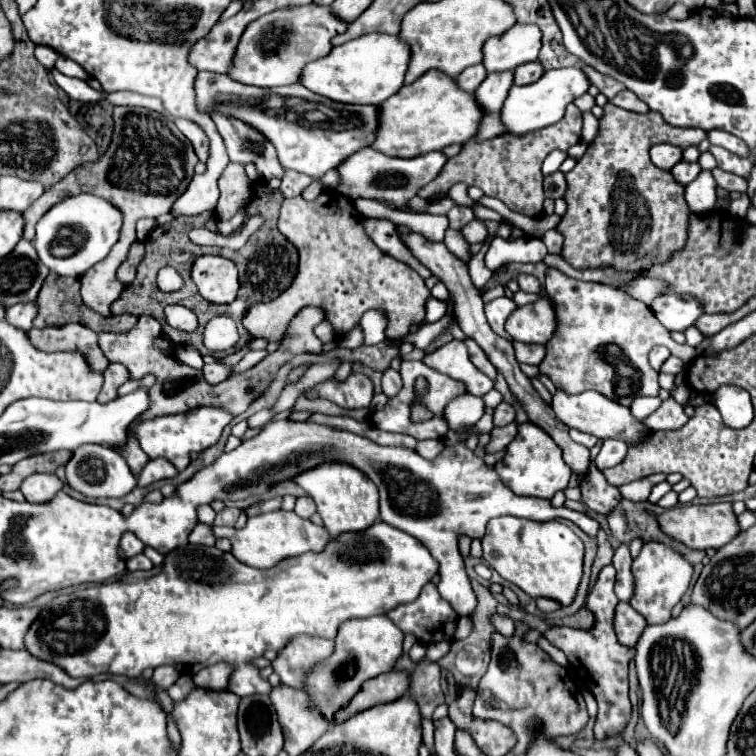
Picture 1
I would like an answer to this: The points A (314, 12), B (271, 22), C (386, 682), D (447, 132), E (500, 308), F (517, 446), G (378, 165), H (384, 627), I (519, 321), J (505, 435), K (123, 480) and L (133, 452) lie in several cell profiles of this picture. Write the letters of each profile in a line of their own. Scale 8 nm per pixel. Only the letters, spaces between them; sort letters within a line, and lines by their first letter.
A B
C
D
E
F
G
H
I
J
K
L

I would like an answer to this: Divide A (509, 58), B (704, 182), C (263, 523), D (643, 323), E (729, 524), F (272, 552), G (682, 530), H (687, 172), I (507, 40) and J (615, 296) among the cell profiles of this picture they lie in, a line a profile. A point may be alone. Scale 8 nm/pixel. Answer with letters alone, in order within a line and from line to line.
A I
B
C F
D J
E G
H

